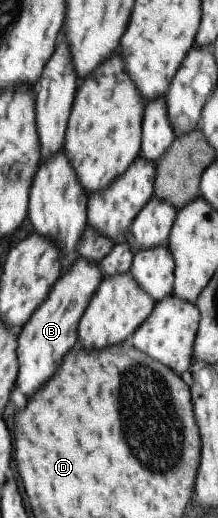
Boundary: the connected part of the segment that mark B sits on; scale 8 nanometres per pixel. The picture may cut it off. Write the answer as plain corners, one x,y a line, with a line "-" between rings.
77,256
69,268
62,270
58,279
50,286
44,303
34,309
26,320
26,329
22,329
18,335
18,337
22,337
19,339
19,345
22,347
19,347
17,353
18,361
22,359
22,373
18,373
18,381
16,381
16,387
26,397
32,395
36,389
40,389
46,383
46,379
54,373
62,355
74,345
77,333
76,325
102,277
98,265

